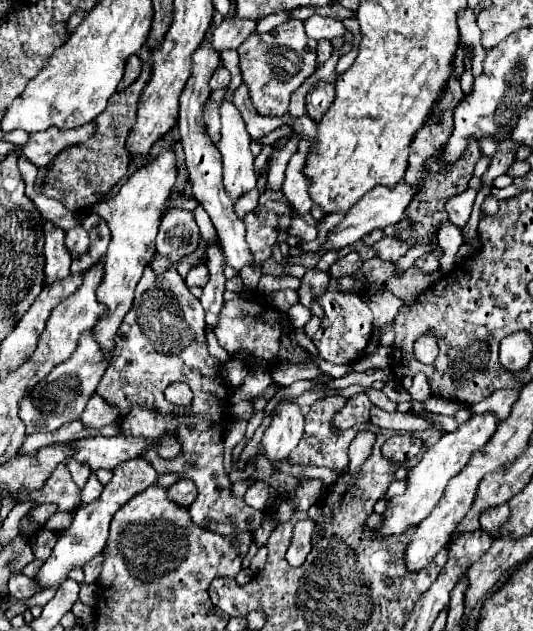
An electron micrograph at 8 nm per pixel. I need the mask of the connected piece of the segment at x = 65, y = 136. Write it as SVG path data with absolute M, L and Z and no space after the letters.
M88 123L88 127L76 127L76 131L60 131L56 127L50 127L48 131L32 133L26 145L22 147L20 155L26 157L36 167L46 167L52 155L56 155L56 151L70 147L70 143L82 143L84 139L88 139L92 127L94 123Z

